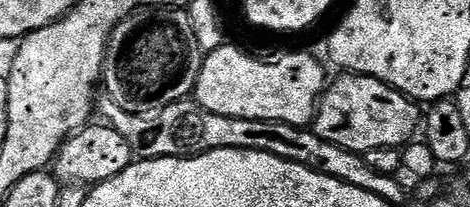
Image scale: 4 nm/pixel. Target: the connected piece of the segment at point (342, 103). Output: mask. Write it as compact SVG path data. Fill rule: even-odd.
M342 74L338 81L331 83L318 101L318 111L312 121L312 130L324 142L332 142L344 150L365 154L377 148L401 149L420 128L419 105L389 88L374 76Z

